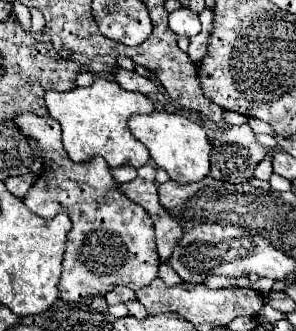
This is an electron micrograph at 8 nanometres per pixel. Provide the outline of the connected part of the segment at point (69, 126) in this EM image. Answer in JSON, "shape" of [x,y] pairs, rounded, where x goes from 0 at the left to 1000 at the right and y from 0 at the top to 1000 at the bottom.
{"shape":[[[328,236],[294,266],[247,266],[233,278],[152,278],[152,314],[166,350],[186,356],[213,387],[213,441],[247,489],[294,489],[314,471],[348,471],[375,508],[395,502],[490,502],[510,471],[497,447],[443,405],[429,363],[449,344],[517,338],[517,308],[503,290],[470,278],[429,278],[395,248],[361,236]]]}

